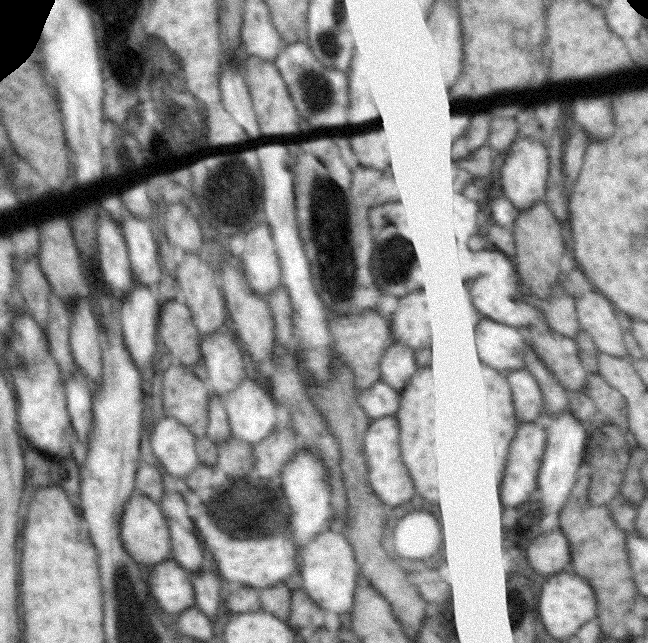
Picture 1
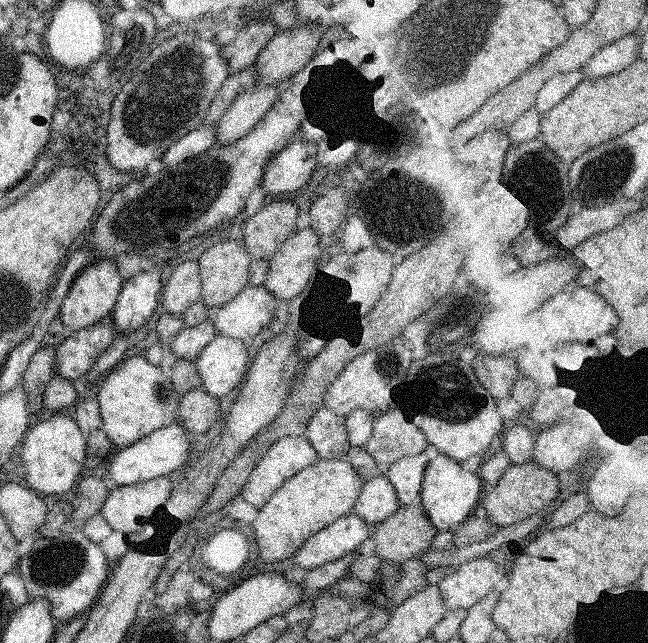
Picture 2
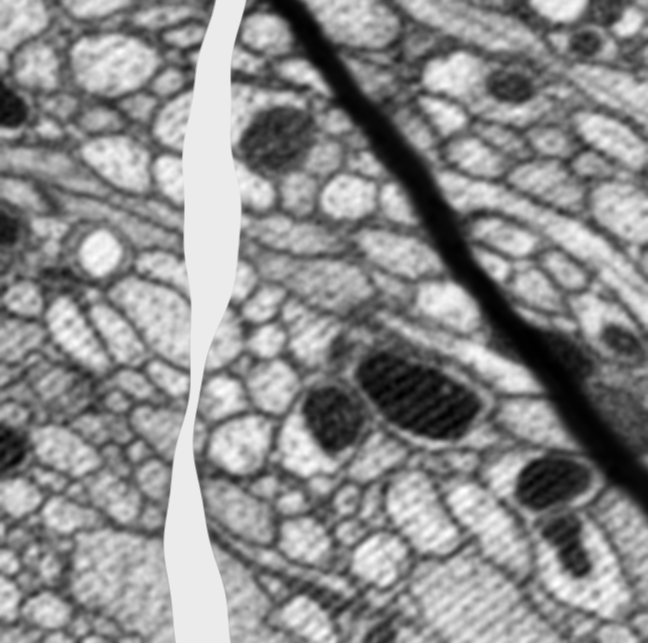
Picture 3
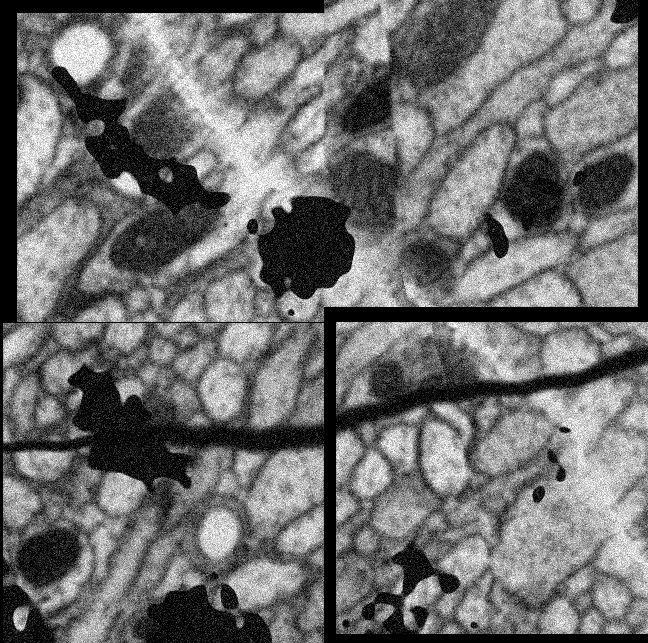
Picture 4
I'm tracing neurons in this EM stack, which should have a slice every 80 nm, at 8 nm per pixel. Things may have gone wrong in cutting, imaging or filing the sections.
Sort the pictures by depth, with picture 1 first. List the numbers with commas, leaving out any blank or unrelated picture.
1, 3, 4, 2

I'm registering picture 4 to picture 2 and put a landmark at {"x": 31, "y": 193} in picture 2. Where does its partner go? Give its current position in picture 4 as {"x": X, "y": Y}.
{"x": 38, "y": 217}

